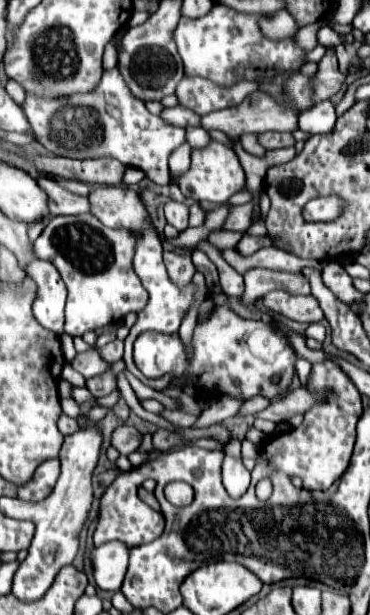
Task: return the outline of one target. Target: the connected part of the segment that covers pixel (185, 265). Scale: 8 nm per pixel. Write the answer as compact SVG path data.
M165 250L163 260L171 274L171 280L177 282L179 286L185 286L193 278L195 266L191 262L191 254L177 254L175 250Z

